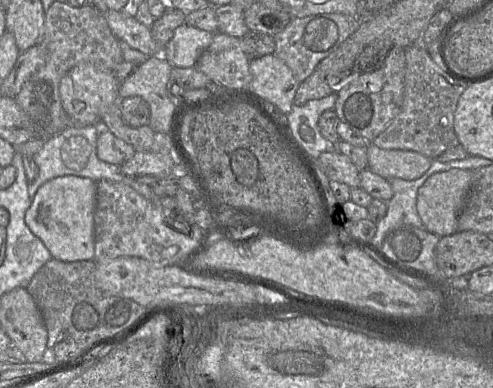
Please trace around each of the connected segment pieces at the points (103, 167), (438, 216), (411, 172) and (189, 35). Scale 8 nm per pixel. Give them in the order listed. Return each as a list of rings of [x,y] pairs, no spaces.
[[[100,125],[85,127],[66,127],[61,132],[46,139],[44,146],[33,156],[39,168],[38,176],[28,183],[28,193],[32,199],[41,185],[47,181],[65,175],[76,175],[90,178],[96,182],[110,180],[126,184],[137,191],[149,201],[160,198],[156,196],[150,185],[131,179],[121,172],[119,165],[110,164],[100,160],[97,156],[97,138],[101,131]]]
[[[450,169],[432,174],[417,193],[417,212],[424,228],[440,237],[457,232],[457,220],[462,211],[471,186],[472,171]]]
[[[368,143],[368,169],[385,179],[411,181],[423,176],[433,159],[412,150],[381,149]]]
[[[189,24],[178,26],[161,54],[172,66],[195,66],[203,51],[211,44],[213,33]]]

